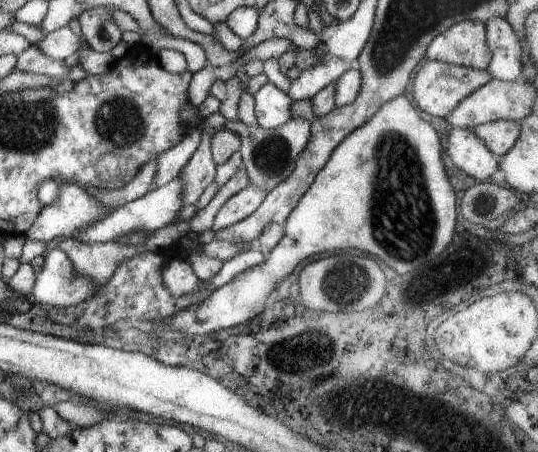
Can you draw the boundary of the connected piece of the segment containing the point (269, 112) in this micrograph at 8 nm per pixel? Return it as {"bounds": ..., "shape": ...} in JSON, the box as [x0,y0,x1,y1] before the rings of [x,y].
{"bounds":[253,80,291,128],"shape":[[[266,80],[264,86],[253,96],[254,114],[259,128],[276,128],[290,120],[291,100],[283,90],[278,90],[271,82]]]}

